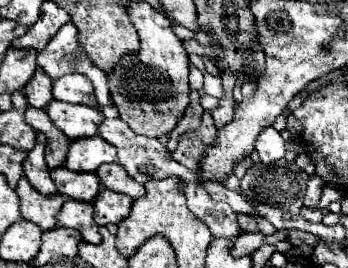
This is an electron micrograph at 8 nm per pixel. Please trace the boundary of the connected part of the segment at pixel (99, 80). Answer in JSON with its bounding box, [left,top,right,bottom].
[38,22,112,106]

